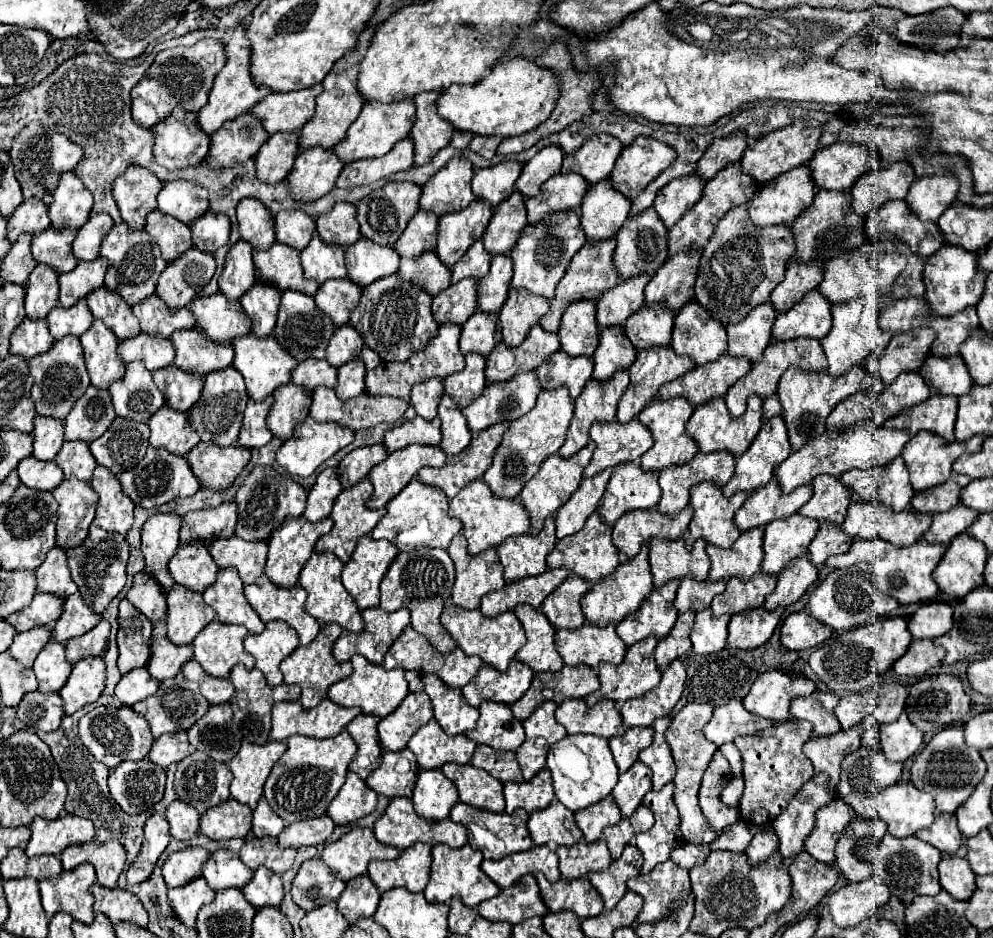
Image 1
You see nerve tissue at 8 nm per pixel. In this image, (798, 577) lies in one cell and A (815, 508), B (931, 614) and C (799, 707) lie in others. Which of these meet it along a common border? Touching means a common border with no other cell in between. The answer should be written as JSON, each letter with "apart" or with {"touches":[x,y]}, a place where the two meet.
{"A":"apart","B":"apart","C":"apart"}

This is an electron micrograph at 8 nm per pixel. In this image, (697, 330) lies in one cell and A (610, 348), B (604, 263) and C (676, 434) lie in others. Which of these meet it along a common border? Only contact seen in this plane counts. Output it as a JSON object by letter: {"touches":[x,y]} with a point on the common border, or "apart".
{"A":"apart","B":"apart","C":"apart"}

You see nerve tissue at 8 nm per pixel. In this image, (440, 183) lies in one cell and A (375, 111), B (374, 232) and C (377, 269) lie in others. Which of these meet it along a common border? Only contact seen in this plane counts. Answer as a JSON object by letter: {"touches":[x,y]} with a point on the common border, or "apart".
{"A":"apart","B":{"touches":[419,198]},"C":"apart"}

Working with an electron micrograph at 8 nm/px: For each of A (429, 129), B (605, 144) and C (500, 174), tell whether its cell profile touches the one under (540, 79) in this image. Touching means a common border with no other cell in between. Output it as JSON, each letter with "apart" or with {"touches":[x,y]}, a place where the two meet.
{"A":{"touches":[440,115]},"B":"apart","C":"apart"}

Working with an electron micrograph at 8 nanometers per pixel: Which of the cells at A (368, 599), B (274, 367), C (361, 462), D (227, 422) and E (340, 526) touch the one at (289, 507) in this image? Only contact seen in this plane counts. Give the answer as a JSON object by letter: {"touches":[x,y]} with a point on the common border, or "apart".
{"A":"apart","B":"apart","C":"apart","D":"apart","E":"apart"}

